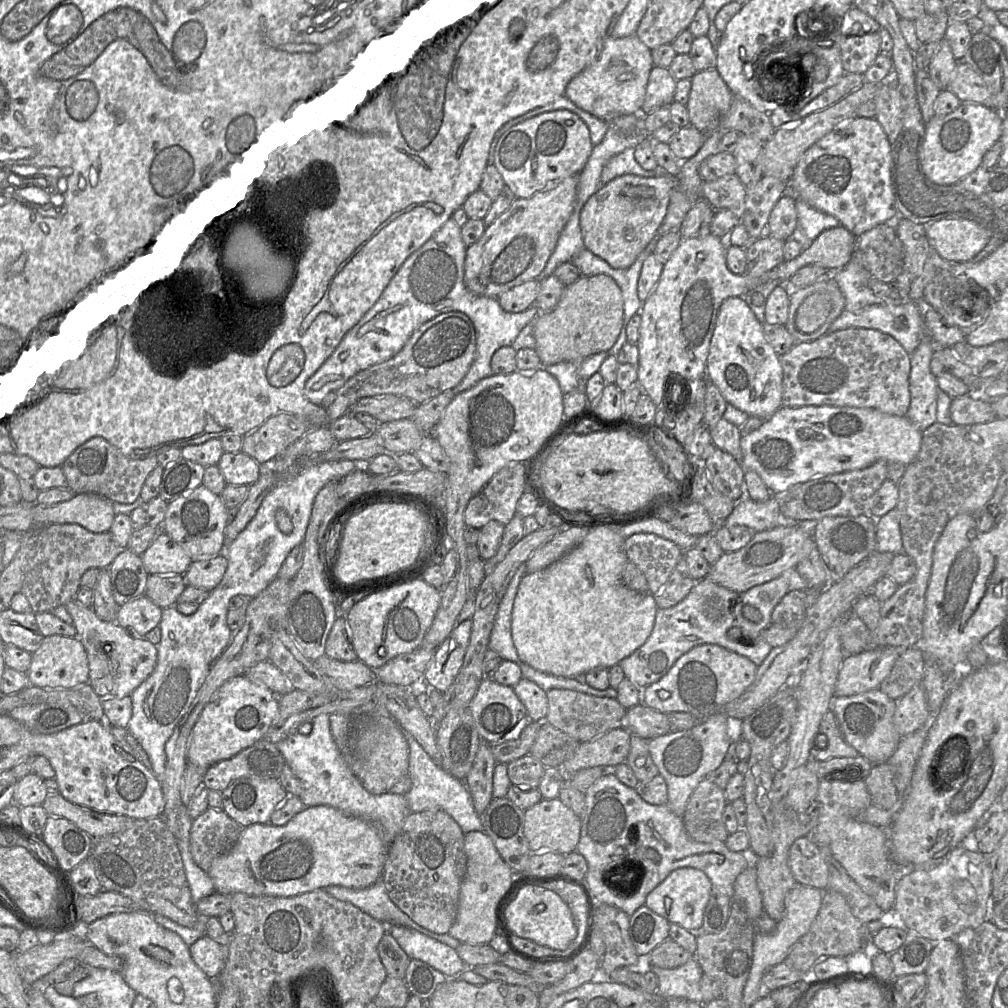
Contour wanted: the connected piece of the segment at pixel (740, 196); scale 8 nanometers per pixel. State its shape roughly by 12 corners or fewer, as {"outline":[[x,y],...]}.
{"outline":[[736,174],[704,181],[715,210],[740,211],[746,188]]}

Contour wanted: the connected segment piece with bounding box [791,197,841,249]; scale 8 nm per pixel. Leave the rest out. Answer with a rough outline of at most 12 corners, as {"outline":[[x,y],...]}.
{"outline":[[796,198],[797,238],[808,248],[837,218]]}

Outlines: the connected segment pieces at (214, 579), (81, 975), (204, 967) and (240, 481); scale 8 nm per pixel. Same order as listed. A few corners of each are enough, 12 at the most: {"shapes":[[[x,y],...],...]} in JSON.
{"shapes":[[[225,553],[193,561],[186,584],[211,592],[228,566]],[[67,959],[43,976],[59,994],[99,968]],[[204,935],[189,947],[212,980],[223,971],[227,946]],[[242,451],[217,465],[226,484],[255,483],[264,467]]]}

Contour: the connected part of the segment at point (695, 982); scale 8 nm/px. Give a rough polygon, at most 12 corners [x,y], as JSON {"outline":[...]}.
{"outline":[[642,958],[641,973],[658,977],[660,1007],[670,997],[704,1003],[700,980],[704,972],[695,958],[665,969]]}

